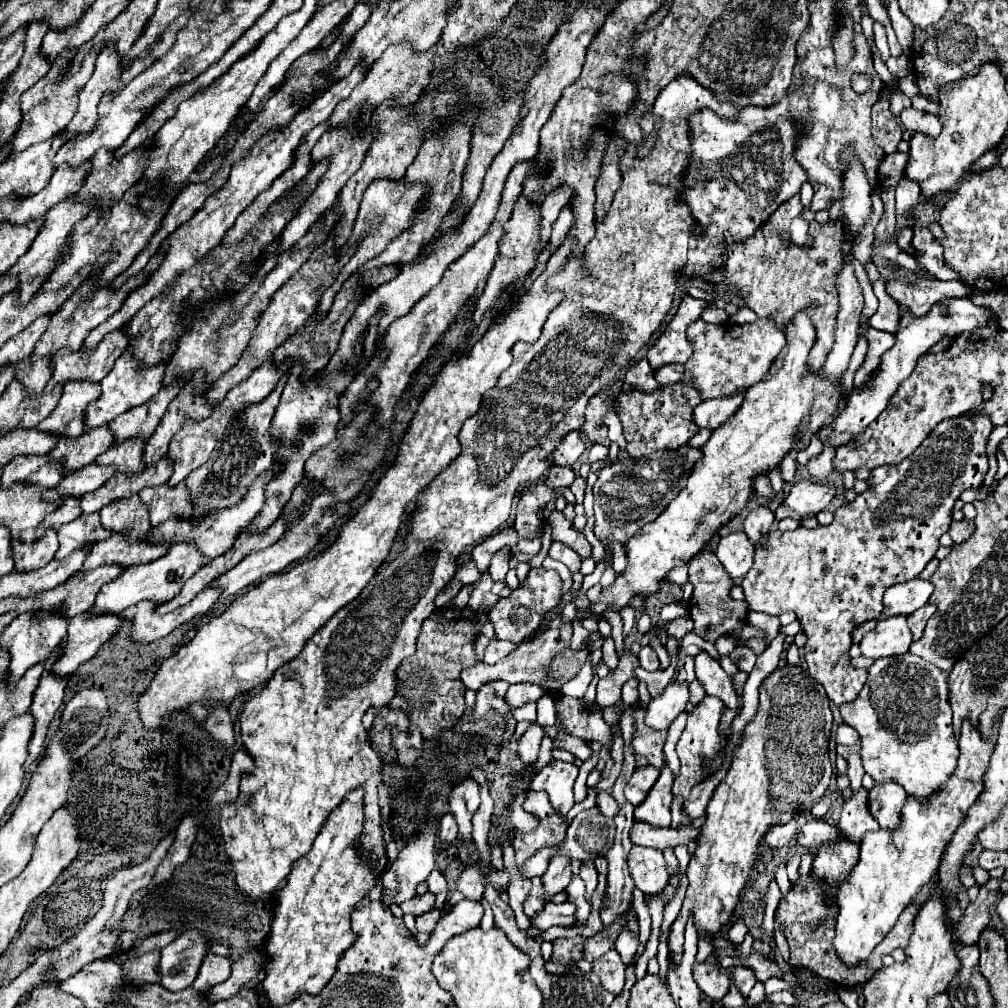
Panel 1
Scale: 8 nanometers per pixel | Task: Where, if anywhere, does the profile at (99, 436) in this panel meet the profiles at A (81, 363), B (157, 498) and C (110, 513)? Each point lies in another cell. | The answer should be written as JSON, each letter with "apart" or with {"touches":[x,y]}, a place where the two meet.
{"A":"apart","B":"apart","C":"apart"}

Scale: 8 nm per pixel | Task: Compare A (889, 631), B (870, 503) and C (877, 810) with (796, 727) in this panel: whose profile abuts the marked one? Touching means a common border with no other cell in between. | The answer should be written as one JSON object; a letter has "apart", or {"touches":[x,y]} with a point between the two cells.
{"A":"apart","B":{"touches":[819,683]},"C":"apart"}

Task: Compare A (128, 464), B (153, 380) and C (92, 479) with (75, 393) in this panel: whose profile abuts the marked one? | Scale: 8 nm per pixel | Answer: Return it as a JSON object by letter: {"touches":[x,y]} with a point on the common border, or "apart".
{"A":"apart","B":{"touches":[88,406]},"C":"apart"}

